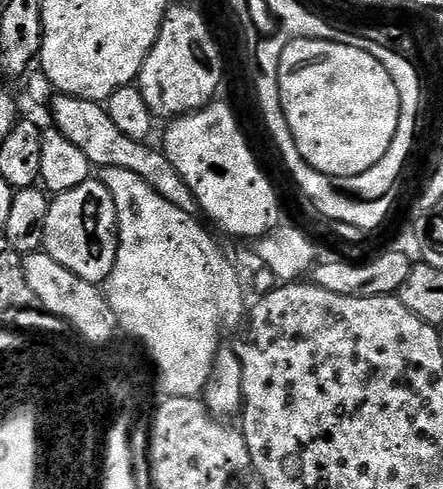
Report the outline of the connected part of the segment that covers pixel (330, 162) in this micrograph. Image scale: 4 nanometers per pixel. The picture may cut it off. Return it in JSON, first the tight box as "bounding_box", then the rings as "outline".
{"bounding_box":[277,38,400,180],"outline":[[[295,38],[286,44],[280,56],[277,84],[286,122],[298,152],[302,152],[318,172],[333,180],[358,176],[366,172],[366,168],[374,168],[374,164],[386,156],[386,148],[390,148],[394,132],[398,132],[400,93],[398,88],[394,88],[394,80],[390,80],[390,72],[386,72],[370,52],[362,52],[362,48],[350,48],[328,38]]]}

